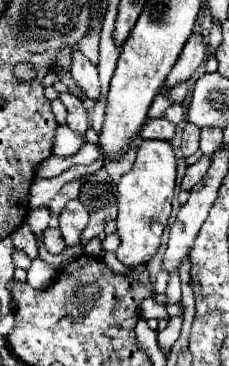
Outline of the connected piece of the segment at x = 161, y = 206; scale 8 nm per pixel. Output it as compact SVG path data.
M141 141L137 159L131 171L127 171L119 185L119 215L117 215L117 235L121 239L115 251L117 259L127 265L145 265L159 249L167 219L171 215L171 201L175 195L175 155L169 141Z

